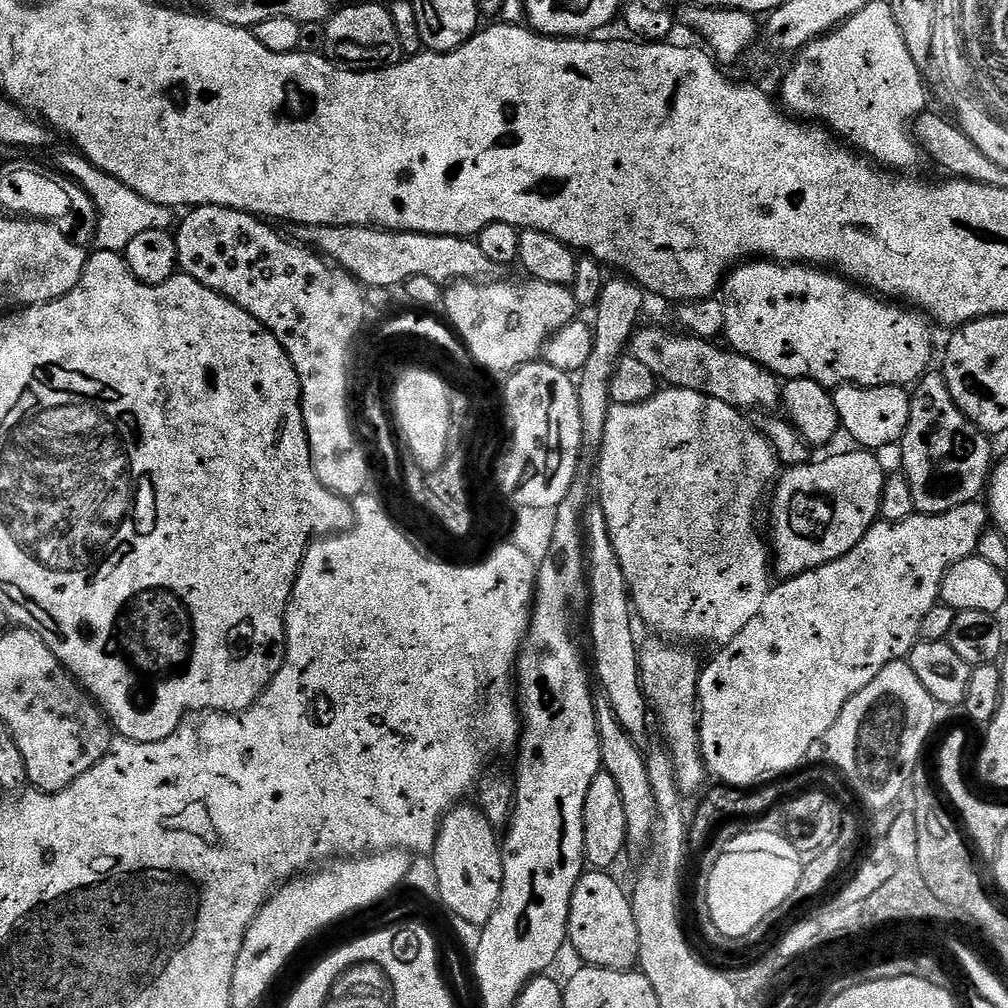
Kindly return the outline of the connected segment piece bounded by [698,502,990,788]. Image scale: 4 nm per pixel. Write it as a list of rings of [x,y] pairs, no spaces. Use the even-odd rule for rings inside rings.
[[[973,502],[963,504],[949,512],[943,512],[937,516],[913,514],[902,521],[890,521],[879,519],[873,524],[872,529],[866,533],[850,550],[836,561],[826,565],[819,565],[800,576],[790,577],[777,583],[769,592],[766,602],[762,604],[762,610],[750,622],[746,622],[743,630],[726,645],[719,649],[720,652],[712,661],[703,665],[700,674],[700,753],[704,759],[705,769],[717,776],[721,785],[730,788],[754,788],[773,778],[792,774],[805,763],[808,751],[815,749],[820,739],[838,722],[838,714],[842,714],[842,706],[858,694],[858,690],[866,690],[878,673],[890,662],[904,660],[912,647],[920,640],[922,630],[922,618],[934,610],[936,604],[941,603],[940,591],[942,590],[942,578],[946,578],[946,570],[954,566],[958,561],[973,555],[979,546],[979,540],[984,532],[990,528],[990,513],[983,503]]]

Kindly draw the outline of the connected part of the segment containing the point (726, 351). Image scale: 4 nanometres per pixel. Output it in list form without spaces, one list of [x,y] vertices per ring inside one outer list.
[[[644,326],[637,331],[630,345],[631,355],[643,362],[656,376],[657,381],[665,385],[681,388],[682,390],[694,390],[698,394],[706,394],[710,398],[718,398],[718,402],[726,402],[730,406],[741,410],[748,408],[762,408],[758,410],[776,410],[782,404],[782,380],[770,370],[766,370],[758,362],[746,358],[742,354],[733,352],[727,346],[719,348],[711,344],[711,339],[701,338],[696,334],[680,332],[667,332],[664,326]]]

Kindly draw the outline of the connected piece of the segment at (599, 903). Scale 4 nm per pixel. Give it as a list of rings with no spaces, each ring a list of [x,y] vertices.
[[[588,870],[580,877],[570,898],[568,940],[570,948],[593,968],[609,968],[626,972],[637,967],[640,959],[638,926],[629,893],[604,870]]]

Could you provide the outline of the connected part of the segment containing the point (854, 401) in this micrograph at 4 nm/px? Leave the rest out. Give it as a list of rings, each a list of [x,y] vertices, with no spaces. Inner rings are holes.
[[[842,384],[831,393],[834,406],[837,407],[840,427],[848,431],[864,450],[881,450],[899,445],[904,437],[906,426],[910,422],[912,397],[907,387],[899,384],[870,386],[863,388],[857,384]]]

